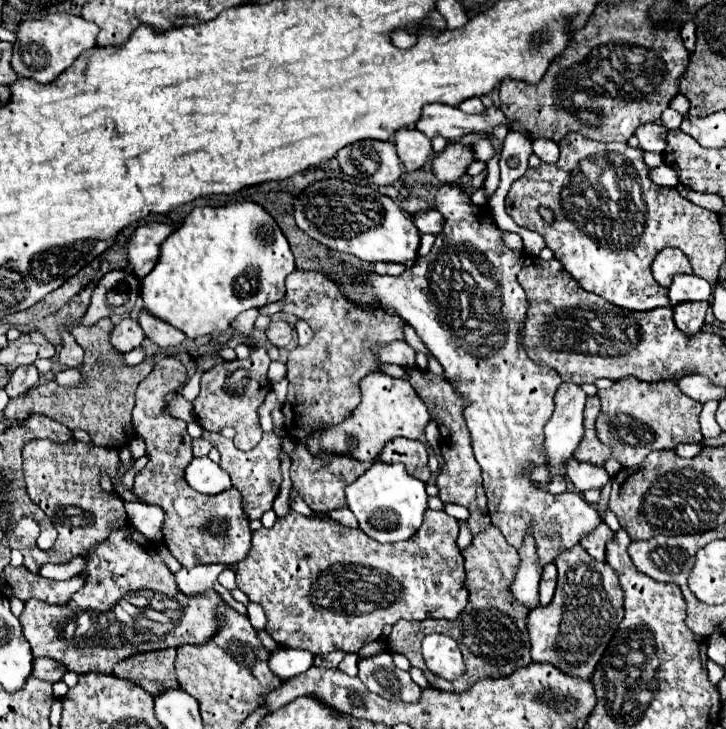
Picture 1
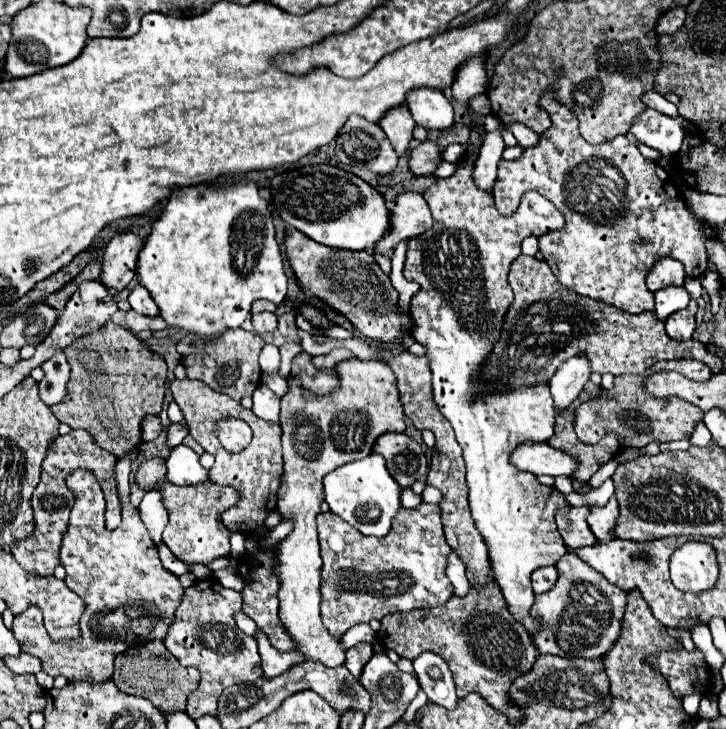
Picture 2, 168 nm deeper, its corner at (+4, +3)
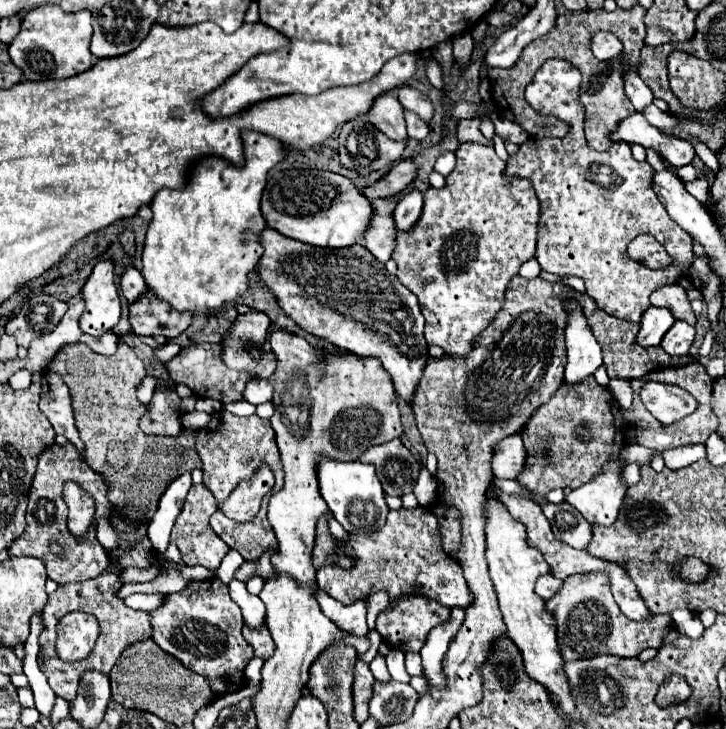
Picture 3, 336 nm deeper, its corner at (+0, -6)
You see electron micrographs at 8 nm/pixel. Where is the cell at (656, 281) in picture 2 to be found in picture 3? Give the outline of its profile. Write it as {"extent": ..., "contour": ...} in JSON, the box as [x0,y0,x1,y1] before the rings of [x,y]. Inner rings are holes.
{"extent":[650,284,696,326],"contour":[[[680,284],[662,286],[660,290],[656,290],[650,296],[650,302],[652,302],[652,306],[668,308],[676,320],[684,320],[684,322],[688,322],[692,326],[696,324],[696,314],[694,314],[694,310],[690,306],[686,290]]]}

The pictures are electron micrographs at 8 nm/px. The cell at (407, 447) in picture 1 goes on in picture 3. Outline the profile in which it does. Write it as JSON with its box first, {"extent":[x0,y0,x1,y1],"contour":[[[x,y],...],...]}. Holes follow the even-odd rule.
{"extent":[358,438,420,496],"contour":[[[400,438],[366,450],[358,460],[376,466],[376,476],[388,496],[404,496],[414,490],[420,462],[410,454]]]}

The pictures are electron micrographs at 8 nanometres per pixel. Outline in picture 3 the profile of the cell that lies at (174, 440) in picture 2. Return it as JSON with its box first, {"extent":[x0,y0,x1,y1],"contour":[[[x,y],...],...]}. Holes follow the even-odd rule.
{"extent":[182,411,211,430],"contour":[[[192,411],[182,417],[182,426],[188,430],[199,430],[206,427],[211,419],[211,415],[205,412]]]}

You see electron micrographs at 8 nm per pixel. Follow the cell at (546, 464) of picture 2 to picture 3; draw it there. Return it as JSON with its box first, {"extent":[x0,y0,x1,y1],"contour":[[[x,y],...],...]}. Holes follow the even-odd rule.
{"extent":[492,434,526,480],"contour":[[[520,434],[502,438],[496,444],[496,450],[492,452],[492,472],[498,478],[514,480],[520,474],[520,470],[524,470],[524,462],[526,462],[526,450]]]}

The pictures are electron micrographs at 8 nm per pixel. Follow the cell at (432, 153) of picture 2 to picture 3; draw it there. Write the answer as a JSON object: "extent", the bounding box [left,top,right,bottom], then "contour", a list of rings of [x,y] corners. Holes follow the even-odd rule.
{"extent":[360,160,416,200],"contour":[[[398,160],[378,182],[374,182],[372,186],[360,188],[360,192],[368,198],[368,200],[376,200],[376,198],[390,198],[398,192],[404,192],[410,182],[416,176],[416,166],[412,160]]]}

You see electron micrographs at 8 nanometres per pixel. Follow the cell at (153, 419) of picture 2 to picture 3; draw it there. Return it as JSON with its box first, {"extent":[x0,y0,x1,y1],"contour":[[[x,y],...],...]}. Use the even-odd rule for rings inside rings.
{"extent":[140,392,182,436],"contour":[[[154,392],[154,398],[146,404],[146,414],[140,420],[140,428],[146,434],[178,436],[182,430],[182,420],[178,416],[180,404],[172,400],[166,392]]]}

